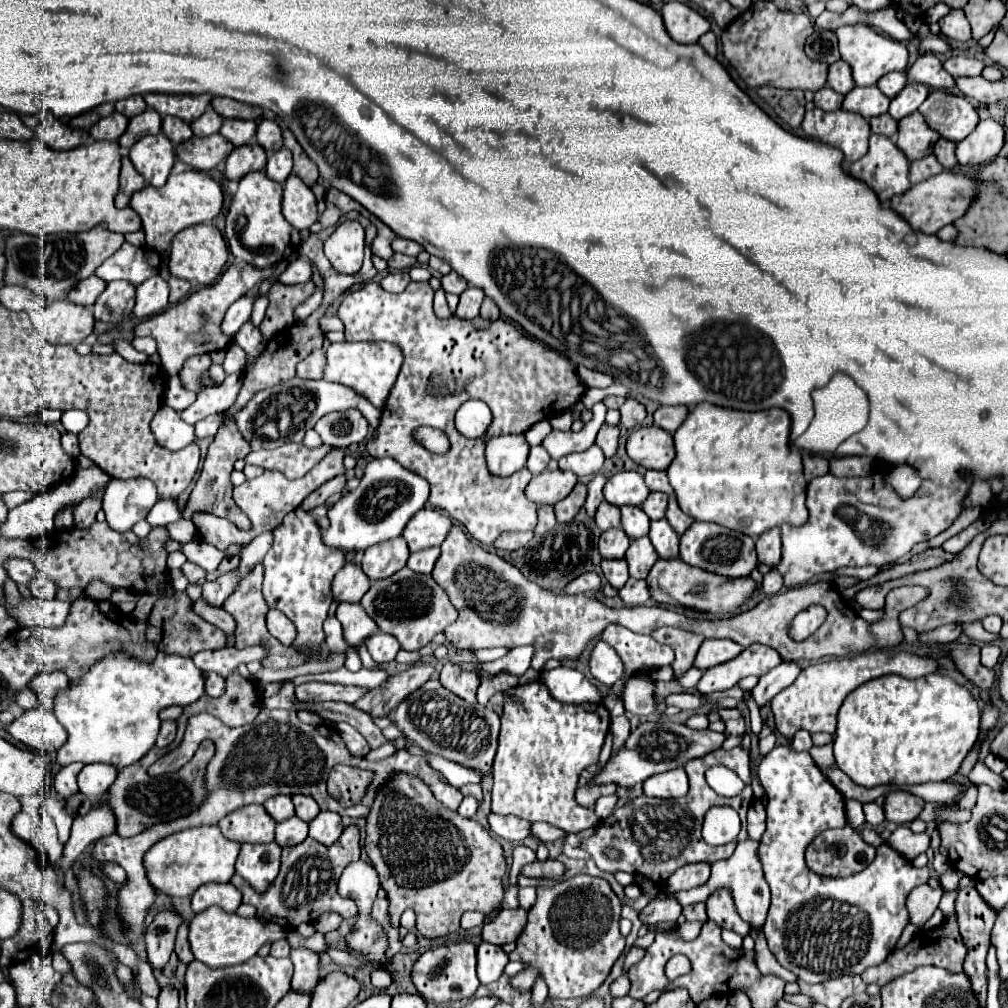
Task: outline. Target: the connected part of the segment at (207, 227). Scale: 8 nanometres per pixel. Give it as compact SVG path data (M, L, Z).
M203 223L203 225L193 225L191 229L183 229L183 233L175 235L169 253L169 269L173 277L195 281L199 285L211 285L223 271L227 259L229 259L229 251L221 231L211 223Z

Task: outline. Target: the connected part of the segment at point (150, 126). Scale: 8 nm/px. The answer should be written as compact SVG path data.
M145 109L141 115L131 117L127 133L119 139L121 147L131 147L135 141L139 141L145 135L155 135L161 131L161 117L155 109Z

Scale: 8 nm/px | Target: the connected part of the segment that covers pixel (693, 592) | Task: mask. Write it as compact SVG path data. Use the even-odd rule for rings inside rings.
M659 559L653 569L649 571L647 577L649 583L649 591L651 597L657 603L663 605L673 605L673 607L689 607L689 609L697 609L697 611L707 611L713 615L725 615L725 613L733 613L735 609L739 609L745 601L749 601L759 585L751 579L751 577L739 577L739 579L731 579L731 577L723 577L723 575L715 575L697 567L691 567L687 563L683 563L681 559Z

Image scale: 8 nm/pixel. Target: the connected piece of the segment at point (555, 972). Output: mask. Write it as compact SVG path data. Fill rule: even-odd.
M575 875L565 879L553 887L537 887L537 901L529 911L529 921L517 939L517 947L509 953L509 959L529 963L529 969L519 973L513 979L513 987L519 991L527 991L533 987L535 975L545 977L549 987L549 997L587 997L595 989L603 985L611 967L625 951L625 937L619 931L621 921L621 899L613 893L605 879L597 879L591 875Z

